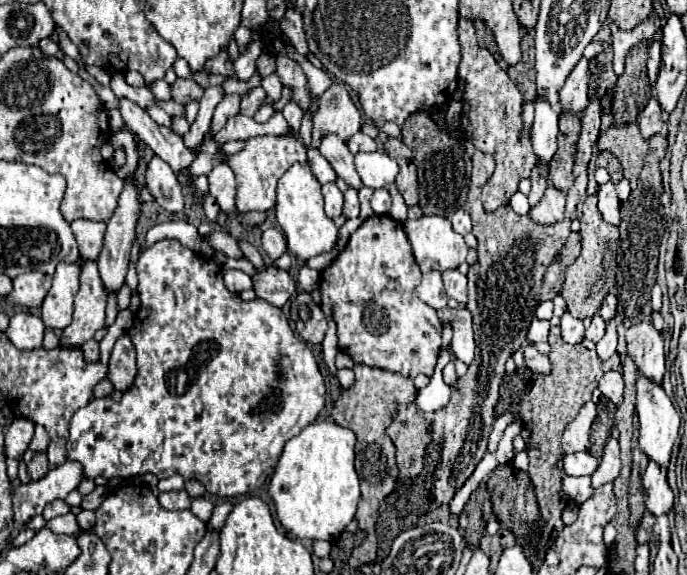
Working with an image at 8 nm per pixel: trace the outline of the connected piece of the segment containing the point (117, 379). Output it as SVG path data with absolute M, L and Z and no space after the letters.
M124 334L114 344L108 364L108 380L116 390L124 392L134 382L134 376L136 376L136 350L130 338Z

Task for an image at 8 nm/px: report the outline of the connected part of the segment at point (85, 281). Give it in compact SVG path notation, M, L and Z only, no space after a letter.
M94 260L80 262L80 290L74 300L74 320L60 338L62 346L74 344L82 346L86 340L92 340L94 332L104 328L104 310L106 310L106 288L100 280L98 266Z

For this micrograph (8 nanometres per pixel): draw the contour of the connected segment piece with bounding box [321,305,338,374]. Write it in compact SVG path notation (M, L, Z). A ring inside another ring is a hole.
M321 305L321 309L325 315L328 324L328 332L326 338L322 342L322 356L326 360L326 366L332 374L336 374L336 366L334 366L334 356L338 354L338 340L336 340L336 322L334 321L331 308Z

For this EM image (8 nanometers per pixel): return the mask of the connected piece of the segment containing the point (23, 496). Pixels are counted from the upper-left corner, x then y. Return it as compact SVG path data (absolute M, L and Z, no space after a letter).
M64 462L52 468L44 478L30 484L20 484L12 492L14 522L24 526L36 514L42 514L44 506L56 498L66 498L82 480L82 466L78 462Z

